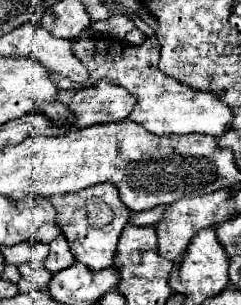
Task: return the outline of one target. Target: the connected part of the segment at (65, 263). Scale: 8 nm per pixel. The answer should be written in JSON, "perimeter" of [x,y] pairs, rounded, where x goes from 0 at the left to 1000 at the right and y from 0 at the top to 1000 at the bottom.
{"perimeter":[[[245,770],[237,784],[220,784],[203,797],[203,836],[187,849],[187,875],[212,889],[212,895],[237,895],[245,882],[270,882],[270,875],[295,875],[311,862],[311,843],[286,816],[286,797],[261,770]]]}

